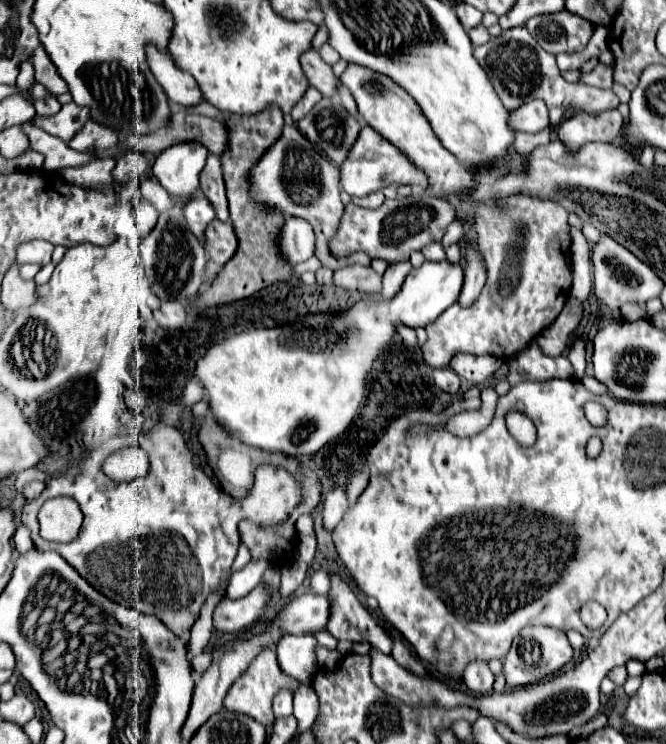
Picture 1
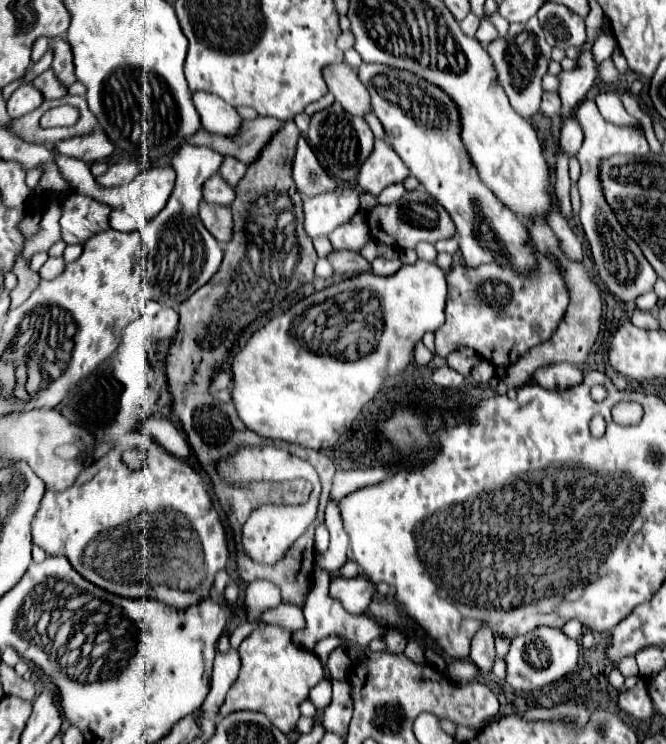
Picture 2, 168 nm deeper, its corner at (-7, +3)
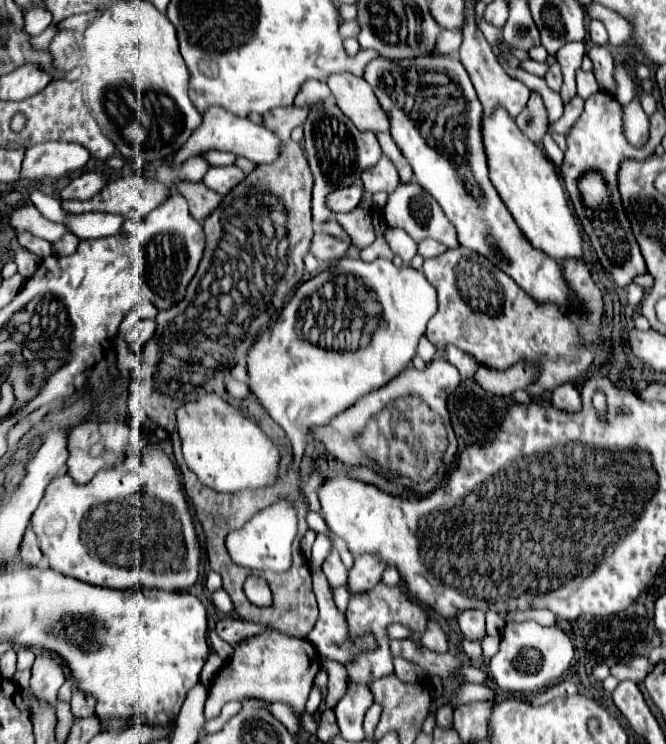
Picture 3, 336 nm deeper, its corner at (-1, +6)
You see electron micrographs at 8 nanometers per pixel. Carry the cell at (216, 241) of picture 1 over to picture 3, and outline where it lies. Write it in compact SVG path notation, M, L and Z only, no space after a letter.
M191 181L177 183L177 191L187 199L189 213L199 223L203 223L205 217L209 217L209 213L213 213L213 209L217 209L217 205L221 203L221 195L207 189L201 181L199 183L191 183Z

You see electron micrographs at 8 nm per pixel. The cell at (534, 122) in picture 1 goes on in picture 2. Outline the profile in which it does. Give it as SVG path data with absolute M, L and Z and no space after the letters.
M543 92L543 102L541 102L541 112L551 118L561 112L561 102L555 92Z

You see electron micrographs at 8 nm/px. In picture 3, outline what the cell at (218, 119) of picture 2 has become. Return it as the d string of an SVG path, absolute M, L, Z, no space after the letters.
M211 105L205 113L203 113L203 121L201 125L193 131L193 135L189 137L189 141L183 145L183 149L179 149L173 156L173 164L181 164L181 161L193 157L193 155L201 155L205 151L213 151L213 149L219 149L219 151L229 151L229 153L235 153L237 157L245 157L249 161L253 161L255 165L259 163L271 163L279 157L279 151L281 151L281 143L279 139L269 133L265 127L261 125L255 125L251 123L249 119L245 117L237 117L233 113L227 113L227 109L221 109L219 105Z

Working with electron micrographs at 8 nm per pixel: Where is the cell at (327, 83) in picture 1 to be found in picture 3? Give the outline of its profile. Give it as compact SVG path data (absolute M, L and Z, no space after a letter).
M335 73L327 79L327 85L341 107L341 111L361 131L389 131L389 119L371 87L363 77L351 73Z

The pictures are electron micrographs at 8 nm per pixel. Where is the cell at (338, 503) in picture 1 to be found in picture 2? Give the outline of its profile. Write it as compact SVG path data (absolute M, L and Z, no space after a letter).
M335 502L327 504L325 526L327 526L329 534L331 534L331 542L329 542L327 552L317 554L315 566L317 568L327 568L331 574L337 574L343 568L343 564L347 562L347 556L349 556L349 538L345 534L343 522L339 522L339 508L337 508Z

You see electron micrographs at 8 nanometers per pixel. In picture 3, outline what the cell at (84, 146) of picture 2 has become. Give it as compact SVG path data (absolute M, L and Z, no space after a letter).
M49 141L33 145L27 149L21 177L33 181L41 177L65 177L67 173L81 169L89 157L89 151L75 143Z

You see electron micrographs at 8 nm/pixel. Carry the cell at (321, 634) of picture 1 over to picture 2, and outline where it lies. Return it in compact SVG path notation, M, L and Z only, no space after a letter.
M337 648L327 658L327 670L331 680L345 680L351 672L351 660L347 660L347 654L343 648Z

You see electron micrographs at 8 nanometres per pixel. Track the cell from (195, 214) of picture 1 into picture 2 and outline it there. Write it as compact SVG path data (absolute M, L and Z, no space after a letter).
M215 174L203 184L203 198L211 204L229 206L235 200L235 188L221 174Z

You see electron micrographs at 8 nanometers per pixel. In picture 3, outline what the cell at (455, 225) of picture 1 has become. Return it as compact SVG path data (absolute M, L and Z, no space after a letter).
M425 239L419 243L419 253L429 259L429 257L437 257L441 253L445 253L445 245L441 245L439 241L433 241L433 239Z

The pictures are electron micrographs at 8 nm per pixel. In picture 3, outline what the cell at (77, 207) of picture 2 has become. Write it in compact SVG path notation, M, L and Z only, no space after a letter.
M119 177L111 181L99 195L87 201L61 201L63 211L71 215L81 213L119 213L123 217L133 217L135 221L145 219L149 211L163 203L169 189L155 187L141 177Z

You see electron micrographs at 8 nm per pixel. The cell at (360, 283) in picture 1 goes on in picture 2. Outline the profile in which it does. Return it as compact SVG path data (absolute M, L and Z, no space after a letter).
M333 250L327 260L331 262L335 274L339 278L347 278L347 276L355 276L359 272L371 272L371 264L353 250Z

